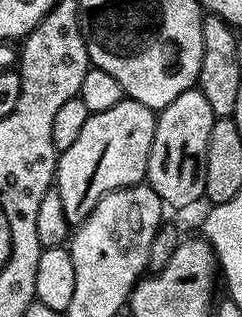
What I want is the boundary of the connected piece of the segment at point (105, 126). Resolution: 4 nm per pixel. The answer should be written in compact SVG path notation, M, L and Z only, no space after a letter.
M128 97L121 99L119 105L111 105L111 109L94 111L87 117L87 125L83 125L71 149L60 152L57 156L55 189L63 200L63 209L67 213L69 224L80 225L92 213L93 206L107 193L124 187L138 186L146 178L156 128L157 115L155 112L147 105Z

